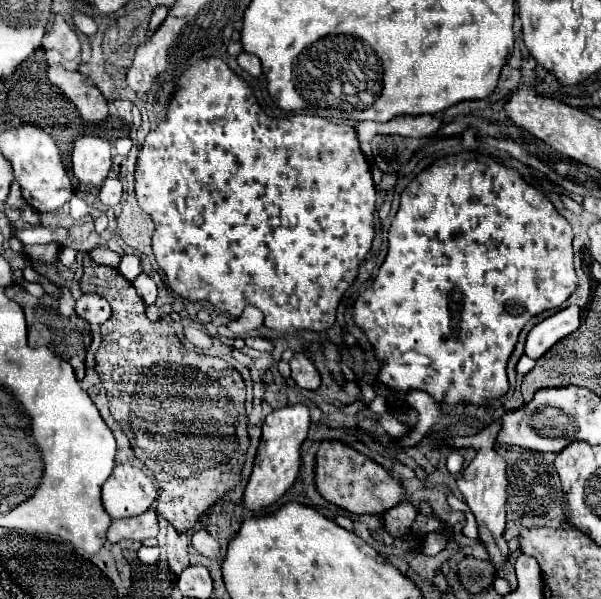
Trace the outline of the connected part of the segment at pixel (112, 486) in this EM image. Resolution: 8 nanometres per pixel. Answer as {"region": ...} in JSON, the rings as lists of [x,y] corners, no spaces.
{"region":[[[116,465],[102,487],[104,509],[112,519],[134,517],[152,507],[158,489],[146,473],[134,465]]]}

